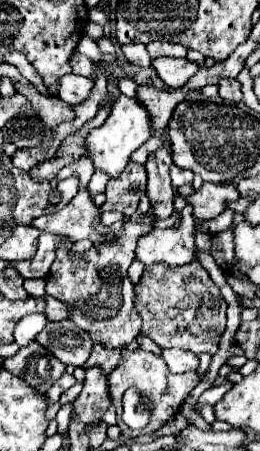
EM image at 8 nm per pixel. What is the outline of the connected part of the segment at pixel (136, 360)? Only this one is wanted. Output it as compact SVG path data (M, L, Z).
M137 349L137 351L123 351L119 365L109 373L109 393L115 407L122 407L123 395L129 387L135 387L143 397L147 397L153 403L153 409L151 409L149 425L143 431L151 433L151 431L157 431L159 427L163 427L179 411L181 403L187 399L199 381L195 371L187 371L181 375L171 373L159 355Z

